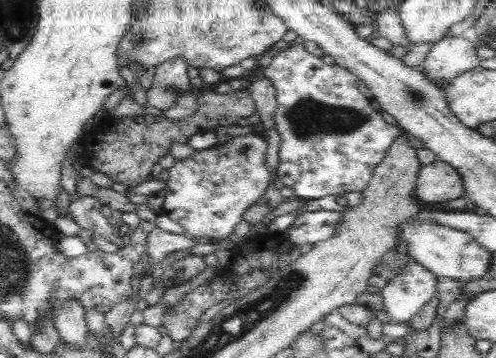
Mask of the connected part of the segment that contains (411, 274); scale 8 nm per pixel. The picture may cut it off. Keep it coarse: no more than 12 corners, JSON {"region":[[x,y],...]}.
{"region":[[408,256],[377,291],[383,319],[405,323],[437,297],[437,277]]}

